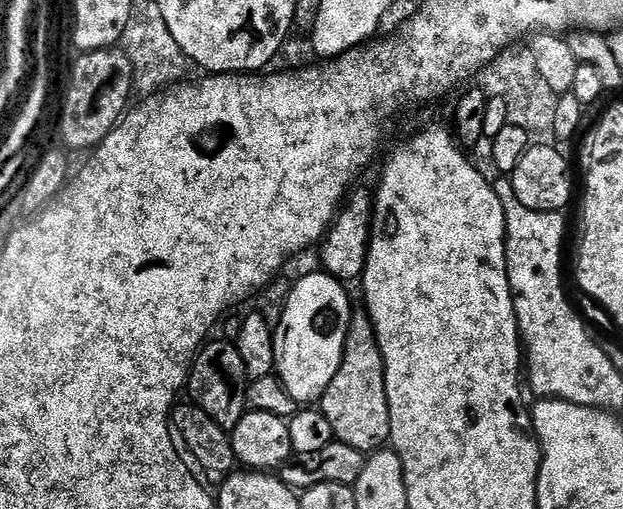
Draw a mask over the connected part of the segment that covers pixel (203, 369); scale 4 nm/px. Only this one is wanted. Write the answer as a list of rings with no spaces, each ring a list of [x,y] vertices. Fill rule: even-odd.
[[[209,340],[202,345],[189,367],[187,394],[200,410],[207,412],[215,424],[219,424],[226,432],[232,432],[239,420],[247,413],[245,404],[245,388],[247,379],[243,368],[243,356],[239,356],[236,345],[229,340],[213,342]]]

